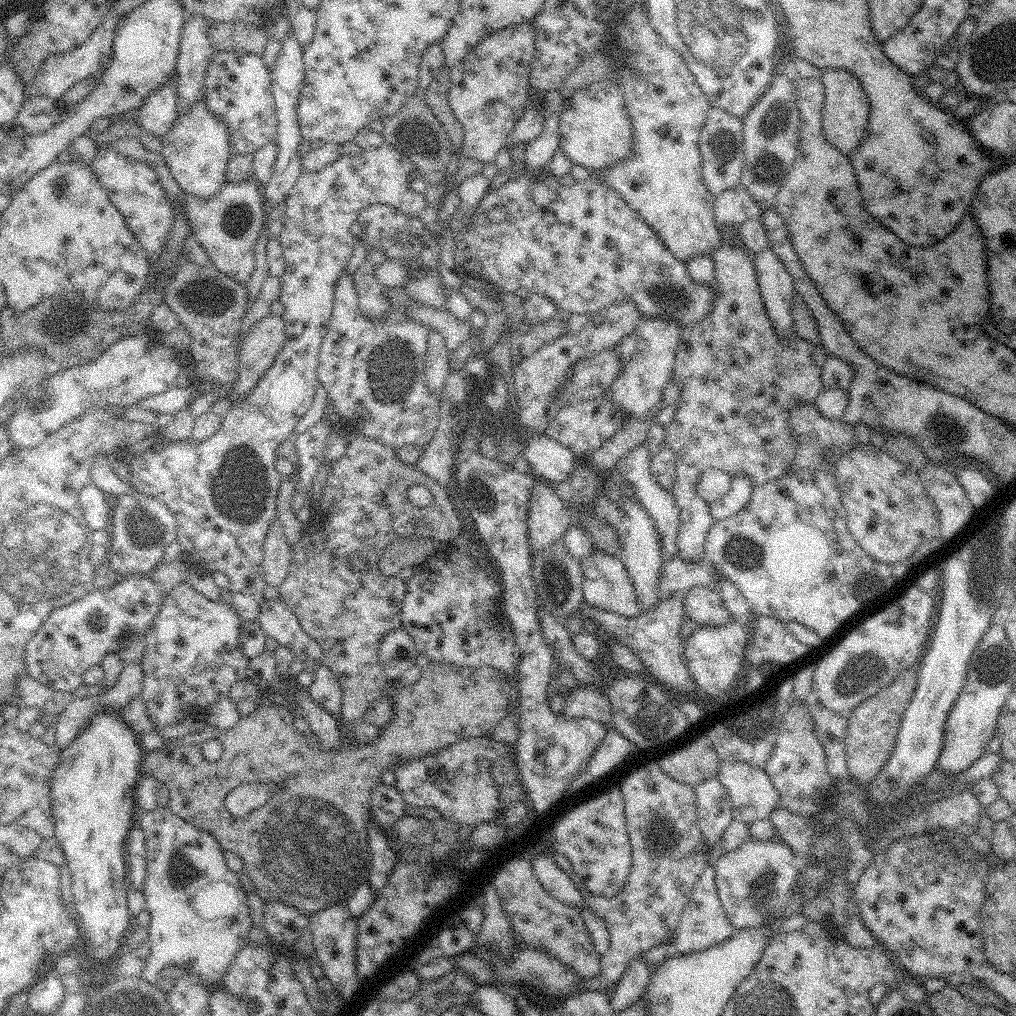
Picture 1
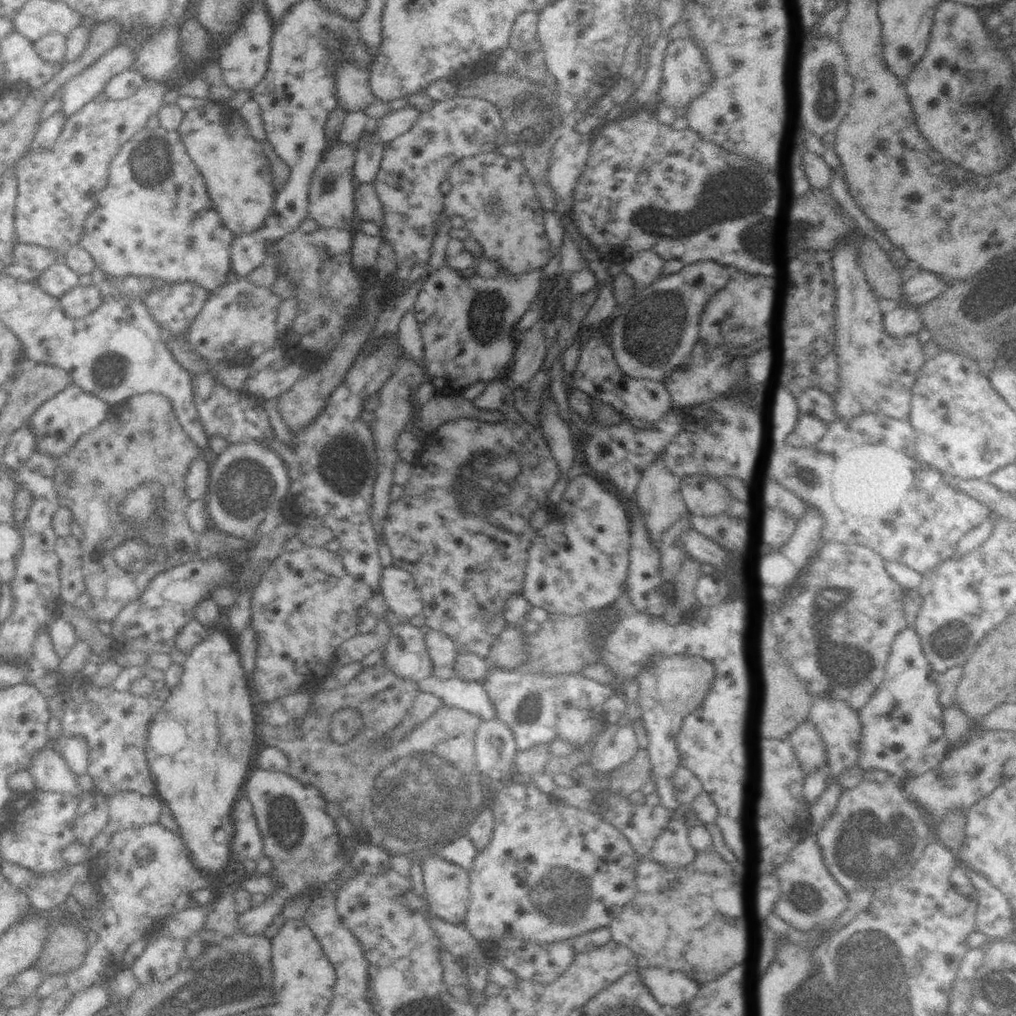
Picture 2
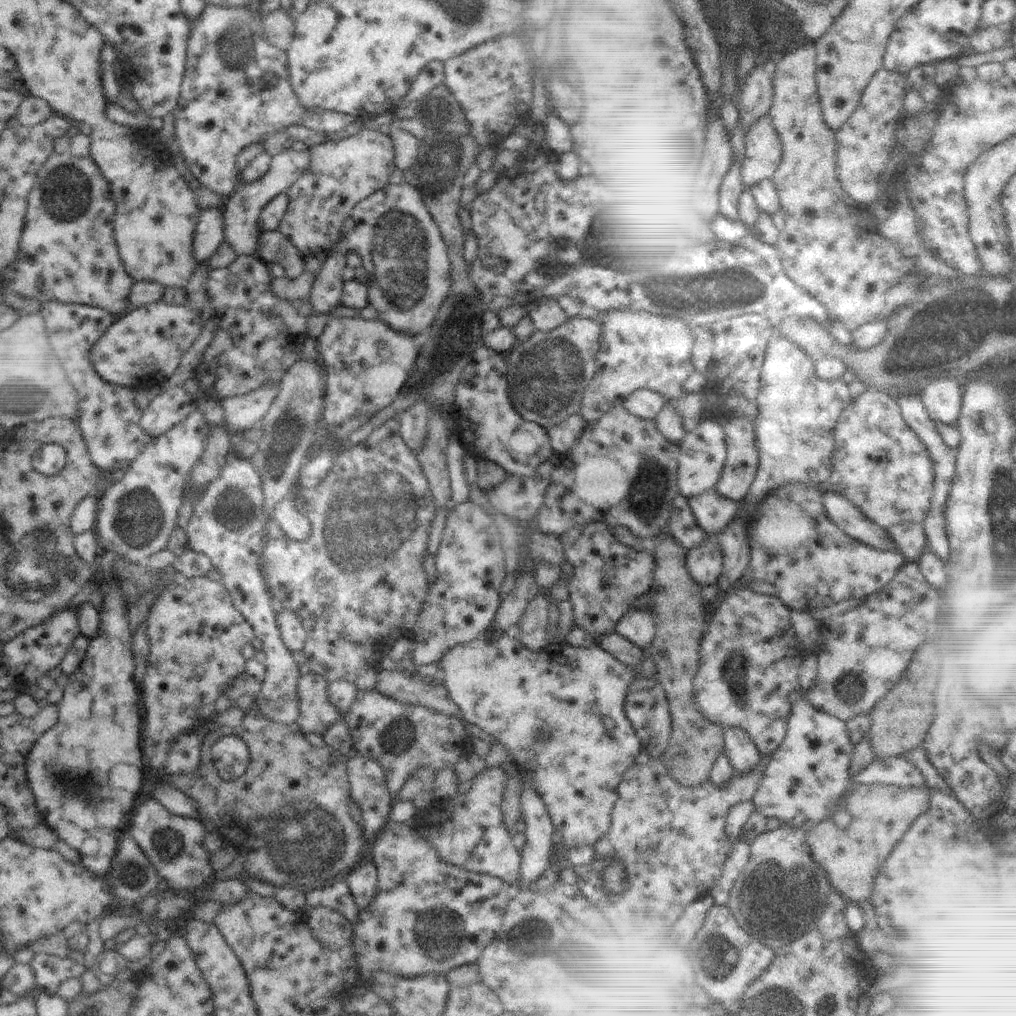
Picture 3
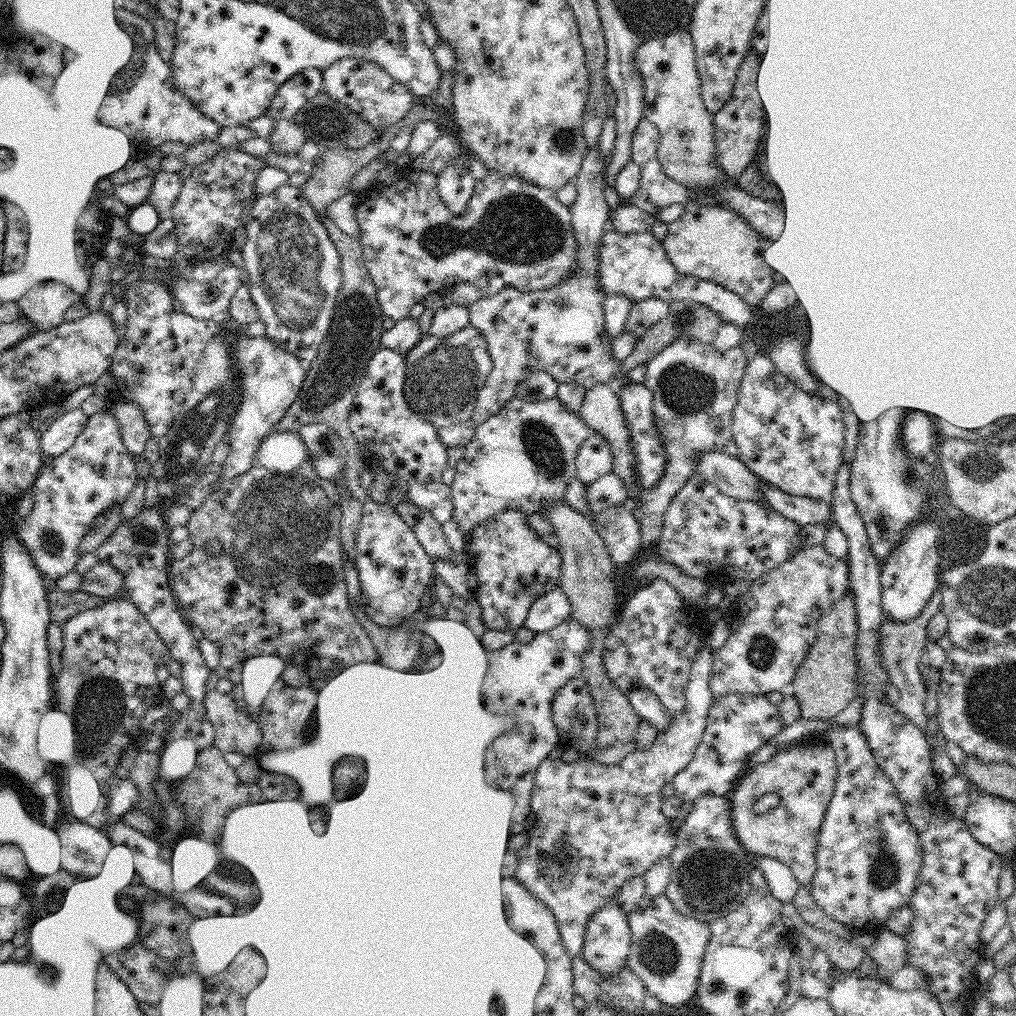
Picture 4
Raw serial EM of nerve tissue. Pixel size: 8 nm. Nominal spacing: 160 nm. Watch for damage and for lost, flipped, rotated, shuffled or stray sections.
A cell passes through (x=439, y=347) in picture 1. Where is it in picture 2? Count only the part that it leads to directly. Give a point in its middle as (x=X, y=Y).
(x=533, y=349)

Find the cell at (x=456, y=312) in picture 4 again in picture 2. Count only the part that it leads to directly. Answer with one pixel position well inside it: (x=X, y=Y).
(x=645, y=268)

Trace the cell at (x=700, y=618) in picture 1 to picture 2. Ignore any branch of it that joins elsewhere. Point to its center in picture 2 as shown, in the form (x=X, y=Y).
(x=775, y=529)

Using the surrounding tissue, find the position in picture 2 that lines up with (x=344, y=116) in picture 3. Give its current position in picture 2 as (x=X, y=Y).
(x=436, y=77)

